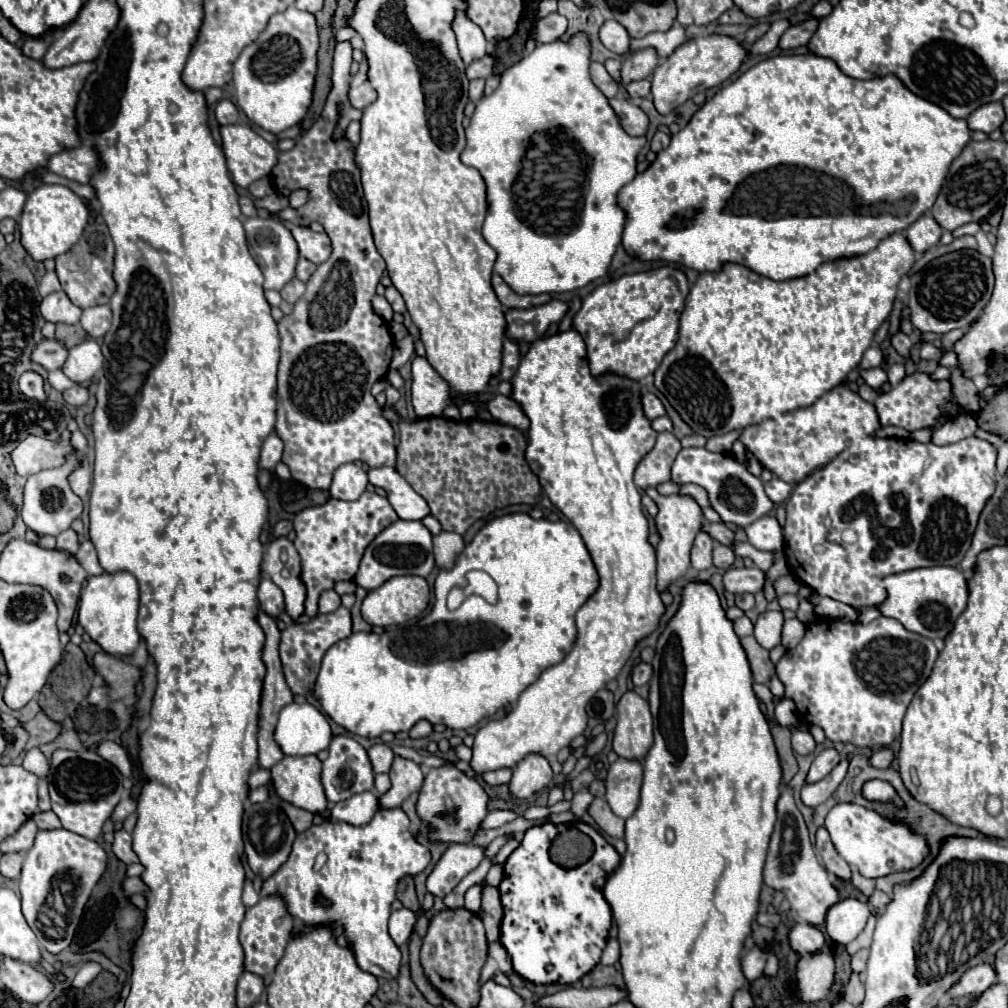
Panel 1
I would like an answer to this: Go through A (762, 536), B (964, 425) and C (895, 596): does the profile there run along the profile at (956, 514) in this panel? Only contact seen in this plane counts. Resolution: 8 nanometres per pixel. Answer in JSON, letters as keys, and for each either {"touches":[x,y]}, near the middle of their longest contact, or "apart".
{"A":{"touches":[783,539]},"B":{"touches":[952,442]},"C":{"touches":[908,570]}}

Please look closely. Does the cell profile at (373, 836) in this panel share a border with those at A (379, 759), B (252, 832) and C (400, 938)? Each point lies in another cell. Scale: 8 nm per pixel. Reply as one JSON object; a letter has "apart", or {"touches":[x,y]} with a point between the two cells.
{"A":"apart","B":{"touches":[284,862]},"C":{"touches":[388,931]}}

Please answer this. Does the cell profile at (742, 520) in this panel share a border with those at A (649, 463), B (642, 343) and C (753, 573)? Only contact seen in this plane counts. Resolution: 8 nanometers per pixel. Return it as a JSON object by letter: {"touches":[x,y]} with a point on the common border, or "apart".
{"A":{"touches":[672,463]},"B":"apart","C":"apart"}

